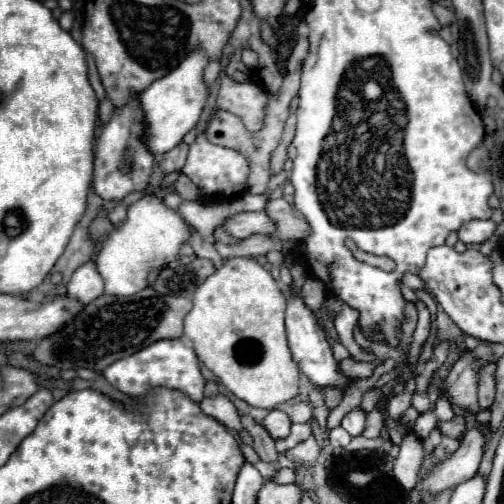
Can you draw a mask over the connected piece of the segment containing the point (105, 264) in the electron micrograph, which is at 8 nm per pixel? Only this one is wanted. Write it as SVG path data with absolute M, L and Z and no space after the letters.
M146 194L138 202L130 204L126 222L118 224L114 232L96 254L96 268L104 278L106 294L110 296L132 296L146 288L146 278L150 268L164 268L180 256L180 246L188 242L190 226L184 218L168 208L154 194Z

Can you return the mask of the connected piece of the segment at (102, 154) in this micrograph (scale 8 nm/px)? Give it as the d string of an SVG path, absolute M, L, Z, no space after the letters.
M138 100L128 102L124 108L116 108L110 122L100 128L100 136L94 146L94 190L104 200L124 200L132 192L144 192L152 172L154 156L142 142L144 120Z

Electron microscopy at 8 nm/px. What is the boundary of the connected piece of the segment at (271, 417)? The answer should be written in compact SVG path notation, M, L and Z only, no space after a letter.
M272 410L262 424L270 432L272 438L286 438L290 434L290 426L292 426L288 414L280 412L280 410Z

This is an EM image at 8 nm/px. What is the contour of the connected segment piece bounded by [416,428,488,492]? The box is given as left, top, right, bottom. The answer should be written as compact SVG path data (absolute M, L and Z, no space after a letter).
M480 428L468 430L460 440L460 448L450 456L450 460L436 464L430 476L416 488L428 490L428 492L440 492L444 488L454 488L460 482L472 478L478 472L486 438L488 438L488 432Z

